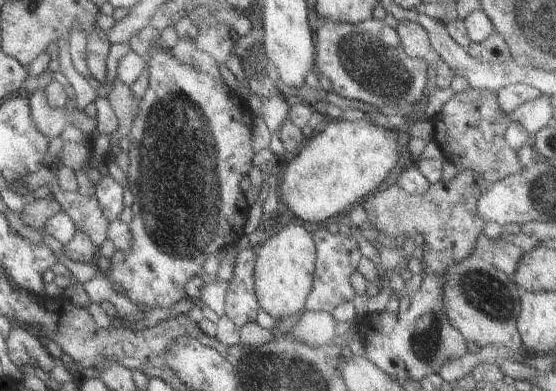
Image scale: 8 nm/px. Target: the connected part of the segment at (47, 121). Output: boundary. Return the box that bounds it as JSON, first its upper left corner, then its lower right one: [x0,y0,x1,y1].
[28,88,97,141]

